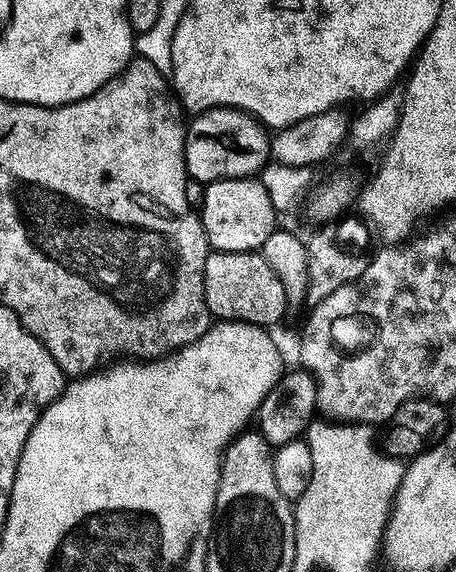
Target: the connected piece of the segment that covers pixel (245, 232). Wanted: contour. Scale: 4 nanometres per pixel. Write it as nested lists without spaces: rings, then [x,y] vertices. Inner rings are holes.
[[[244,178],[242,180],[218,180],[206,185],[203,190],[203,207],[201,219],[207,235],[207,243],[217,252],[254,252],[262,249],[265,238],[276,231],[277,211],[259,178]]]

